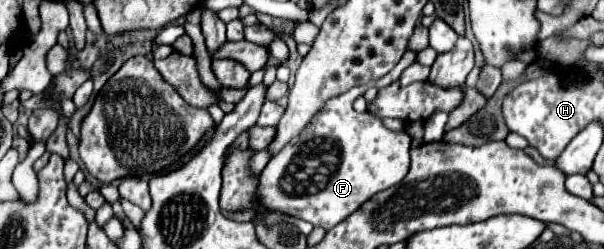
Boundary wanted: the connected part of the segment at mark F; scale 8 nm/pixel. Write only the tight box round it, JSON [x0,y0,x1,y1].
[258,51,416,231]

